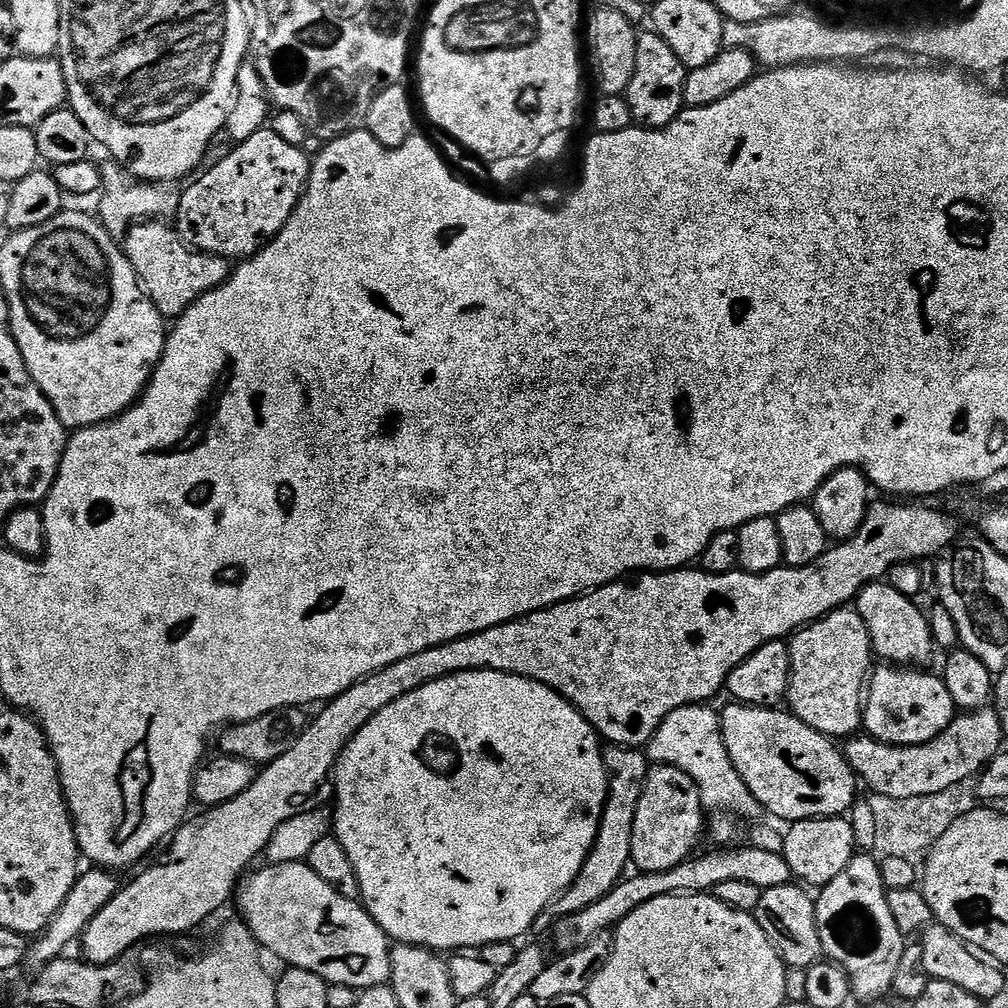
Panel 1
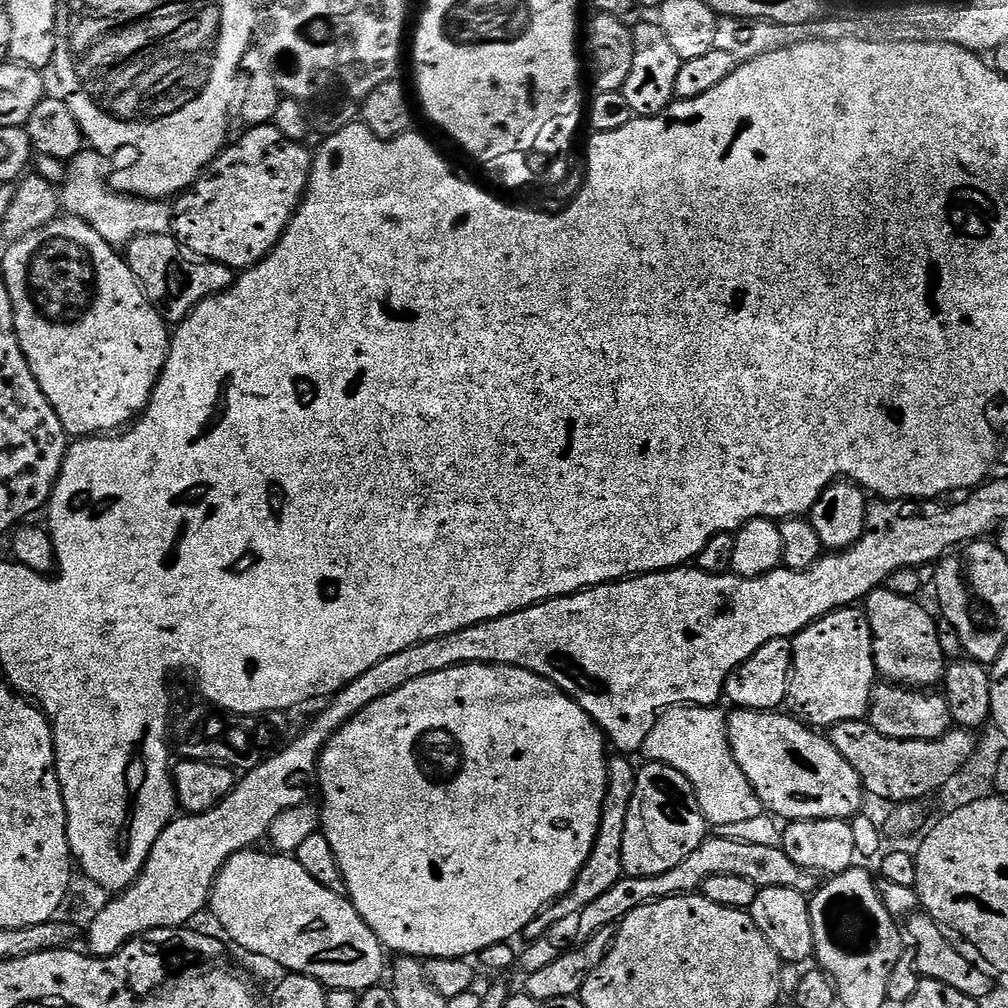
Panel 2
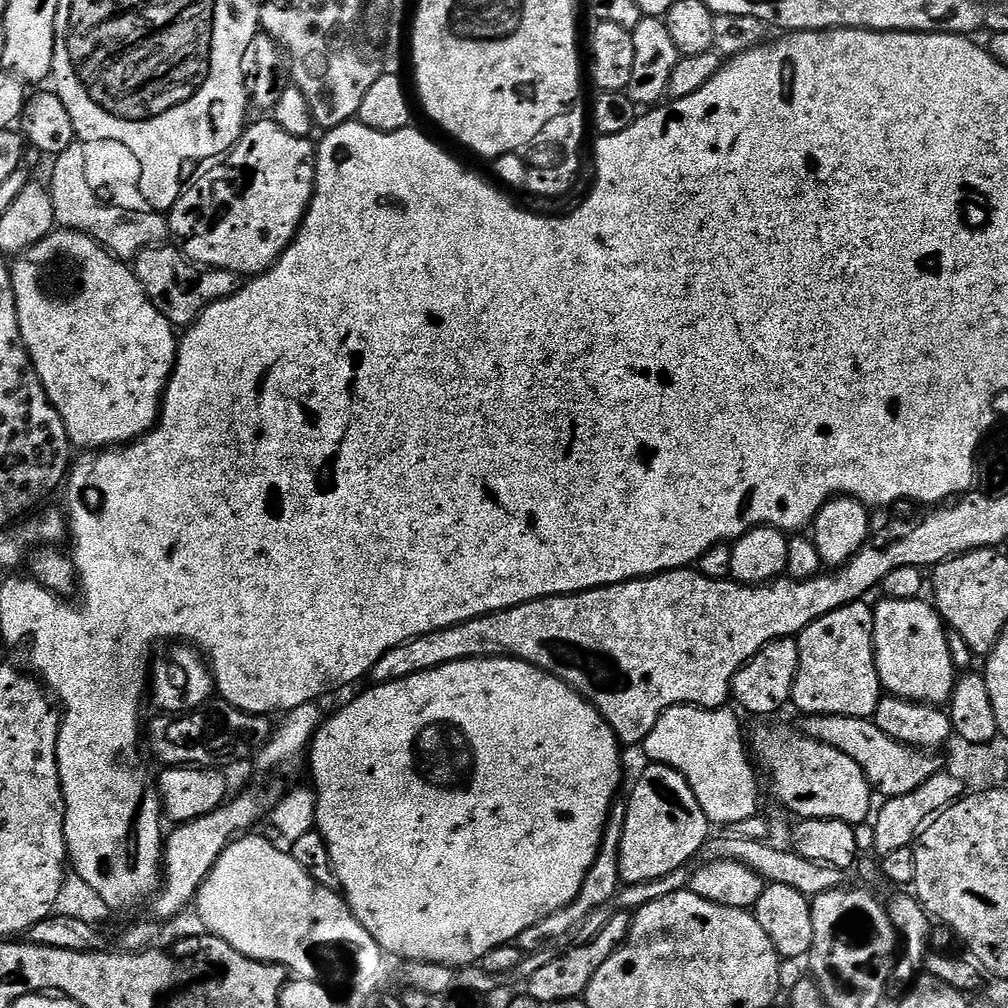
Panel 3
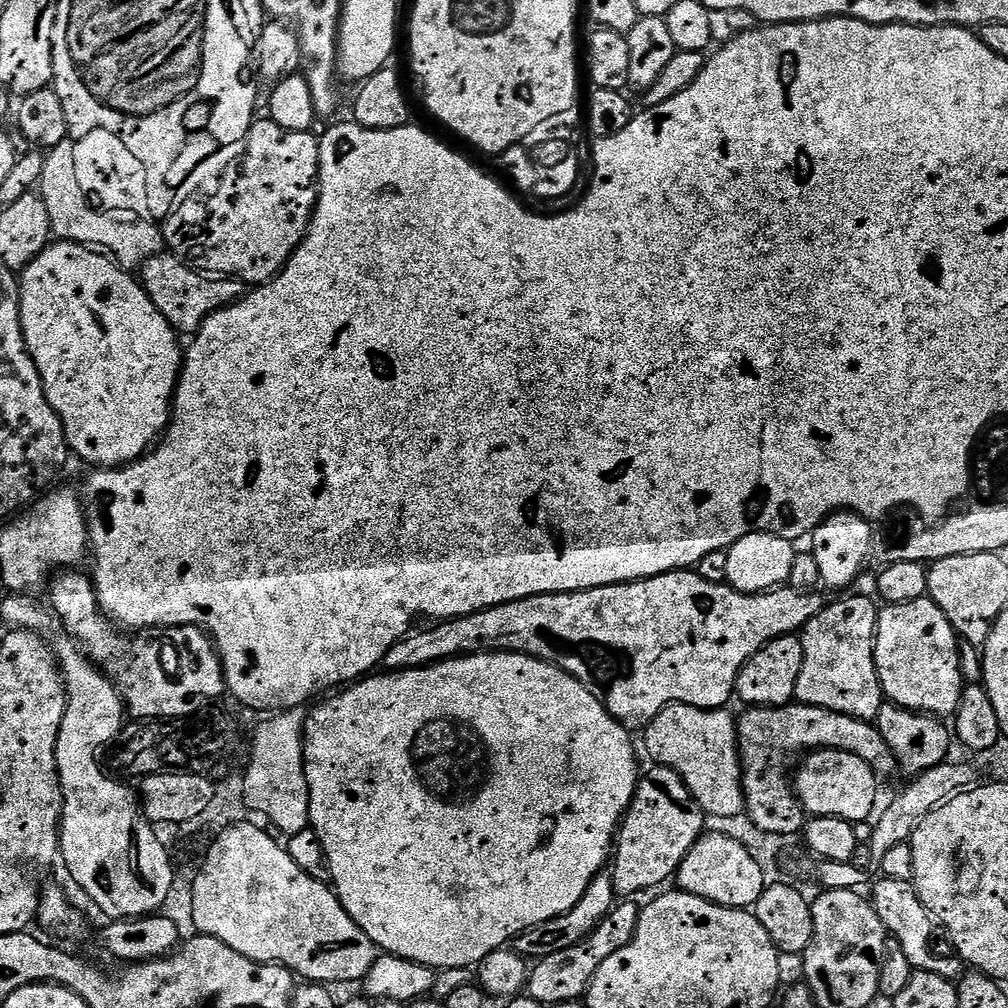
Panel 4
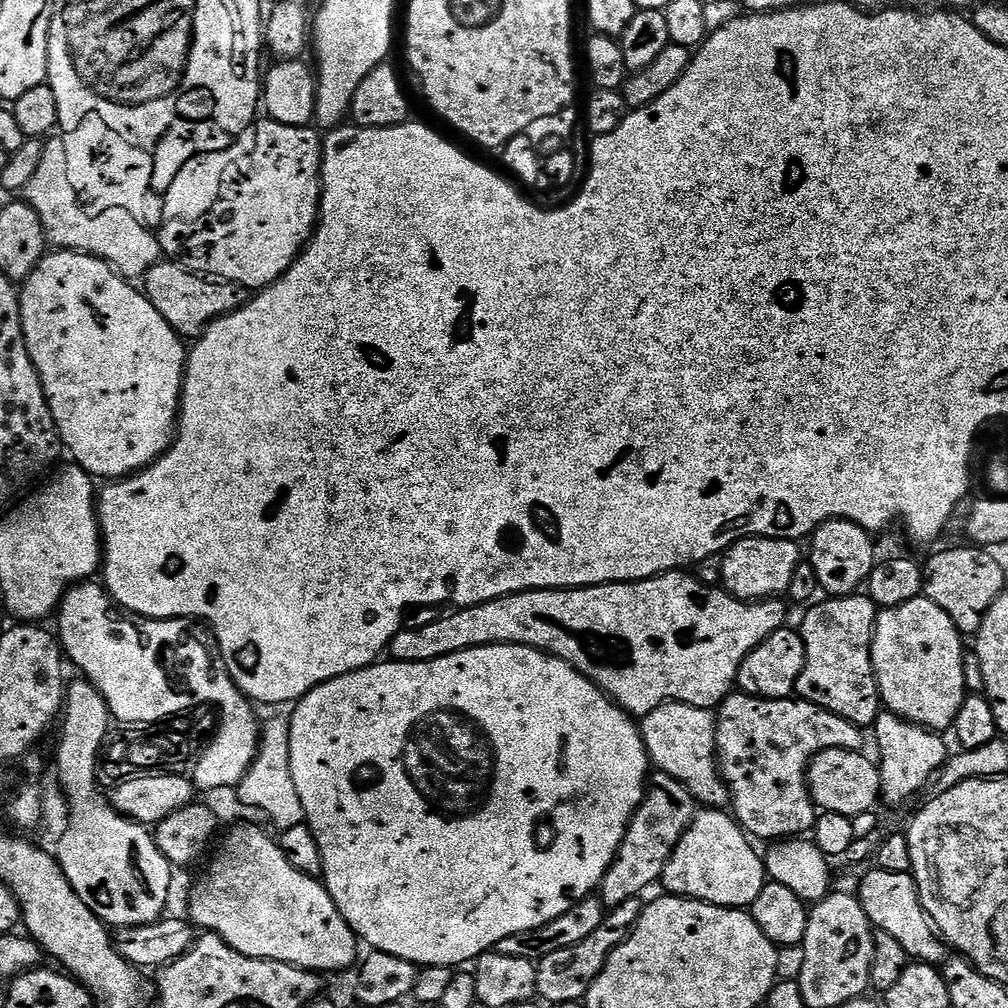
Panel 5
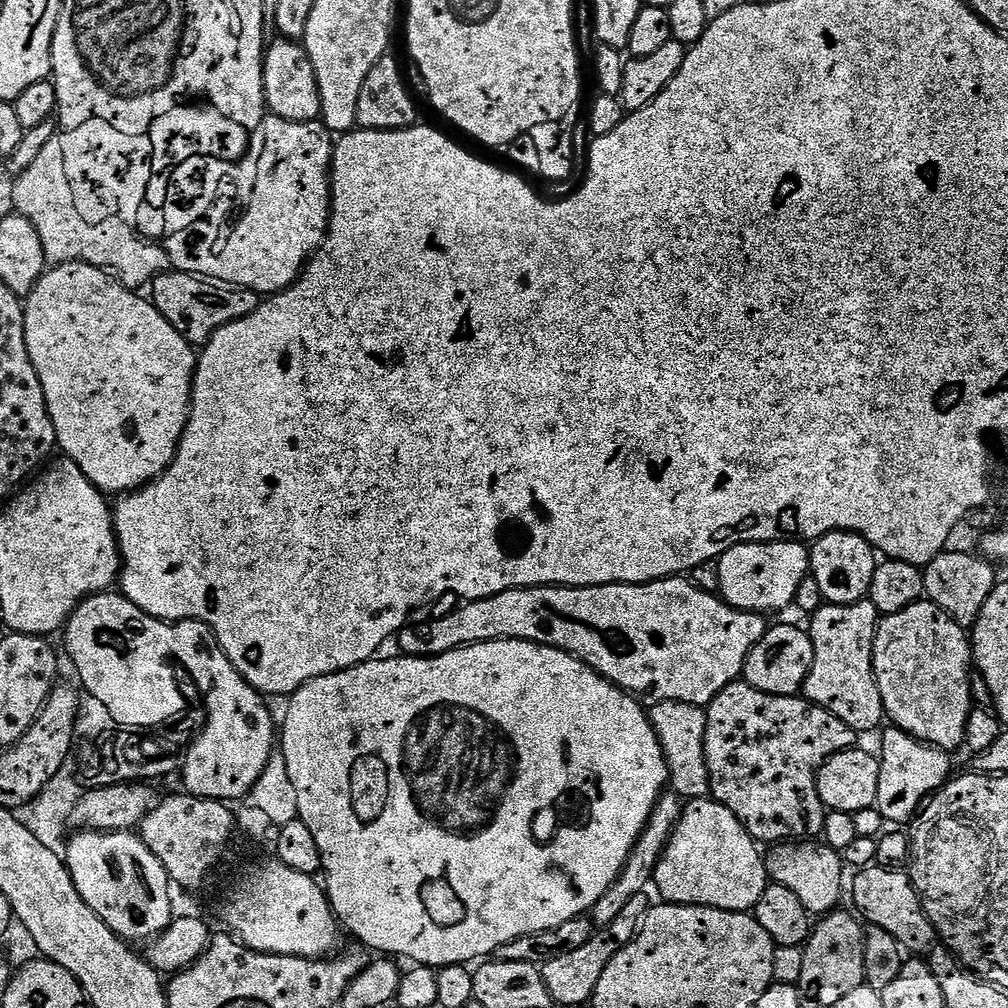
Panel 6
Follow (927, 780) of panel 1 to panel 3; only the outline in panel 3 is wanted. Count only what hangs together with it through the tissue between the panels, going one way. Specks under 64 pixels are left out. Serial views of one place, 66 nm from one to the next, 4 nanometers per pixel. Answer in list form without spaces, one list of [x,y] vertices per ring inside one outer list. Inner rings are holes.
[[[810,716],[807,717],[807,735],[823,744],[834,746],[834,750],[842,750],[846,758],[854,758],[858,766],[866,774],[868,785],[872,787],[877,797],[889,798],[910,794],[917,790],[936,772],[941,771],[942,760],[939,755],[922,748],[911,748],[909,744],[890,738],[880,729],[875,719],[854,718],[853,716]]]

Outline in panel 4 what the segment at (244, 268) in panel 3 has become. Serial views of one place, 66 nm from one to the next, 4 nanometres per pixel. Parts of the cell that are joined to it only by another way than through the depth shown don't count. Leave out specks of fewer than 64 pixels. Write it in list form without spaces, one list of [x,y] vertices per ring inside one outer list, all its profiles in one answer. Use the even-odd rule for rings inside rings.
[[[270,118],[263,119],[257,119],[249,130],[250,147],[244,172],[228,176],[224,192],[212,204],[188,204],[188,208],[180,208],[164,232],[167,251],[189,268],[220,278],[242,280],[248,286],[266,284],[280,273],[308,230],[309,206],[315,205],[318,195],[317,185],[308,184],[307,170],[280,165],[280,156],[296,164],[300,152],[304,152],[304,160],[312,170],[319,169],[319,139],[312,132],[282,130]],[[232,196],[240,196],[236,208],[232,208]],[[263,200],[272,200],[268,212],[260,205]]]

